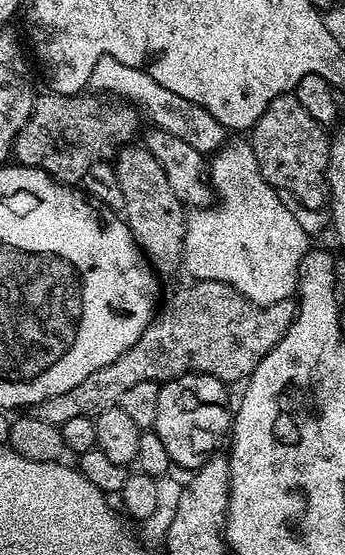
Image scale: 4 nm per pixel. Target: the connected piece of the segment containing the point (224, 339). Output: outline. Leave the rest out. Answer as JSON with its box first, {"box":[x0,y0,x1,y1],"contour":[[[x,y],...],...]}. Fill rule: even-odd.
{"box":[31,280,294,426],"contour":[[[199,280],[189,285],[191,285],[190,288],[179,289],[170,298],[165,313],[162,316],[161,313],[154,315],[153,321],[145,327],[139,340],[119,359],[111,362],[111,366],[103,366],[103,370],[95,370],[95,374],[83,378],[83,382],[79,382],[79,386],[75,386],[63,394],[43,398],[43,402],[32,405],[31,414],[35,418],[39,418],[39,422],[51,422],[58,426],[76,416],[95,418],[99,414],[103,414],[103,410],[118,407],[125,391],[130,386],[135,386],[135,382],[147,382],[148,380],[164,382],[186,376],[188,372],[202,372],[208,376],[214,376],[225,381],[229,386],[233,386],[236,380],[238,382],[248,380],[255,370],[255,366],[259,366],[262,358],[280,342],[283,334],[287,334],[293,321],[294,301],[288,299],[275,305],[261,307],[251,303],[241,293],[223,282]]]}

